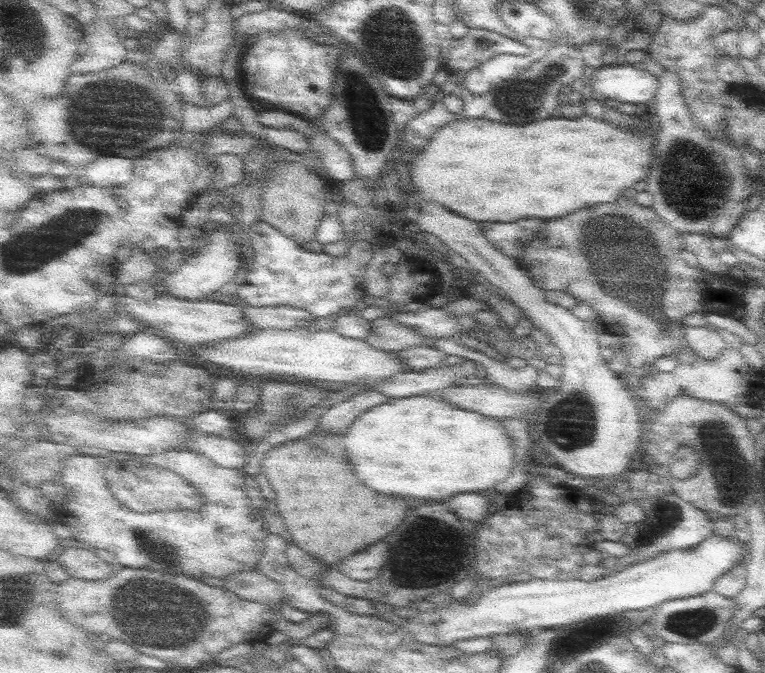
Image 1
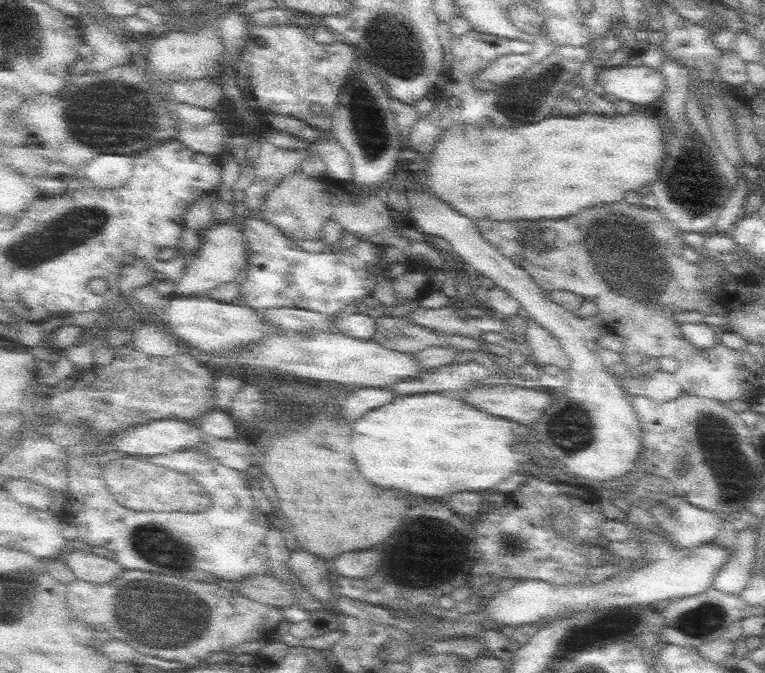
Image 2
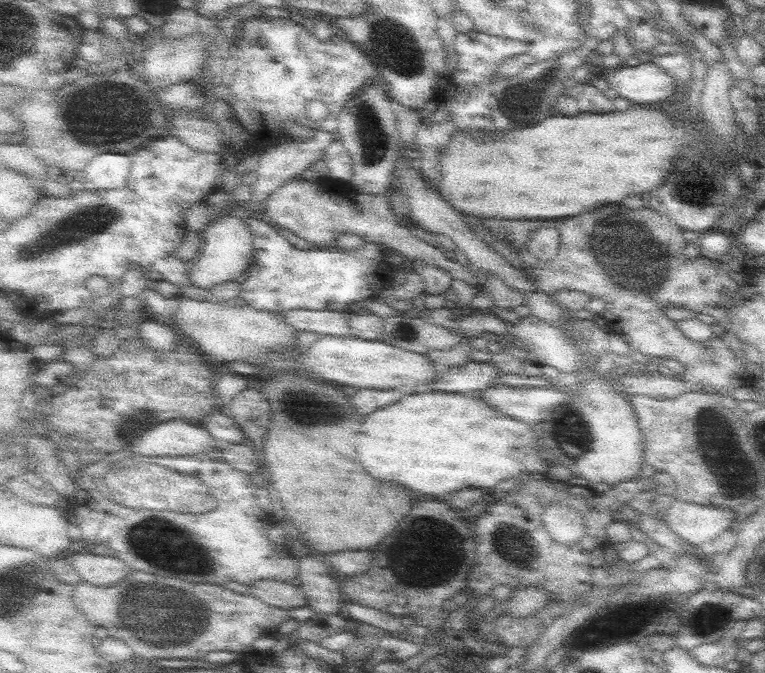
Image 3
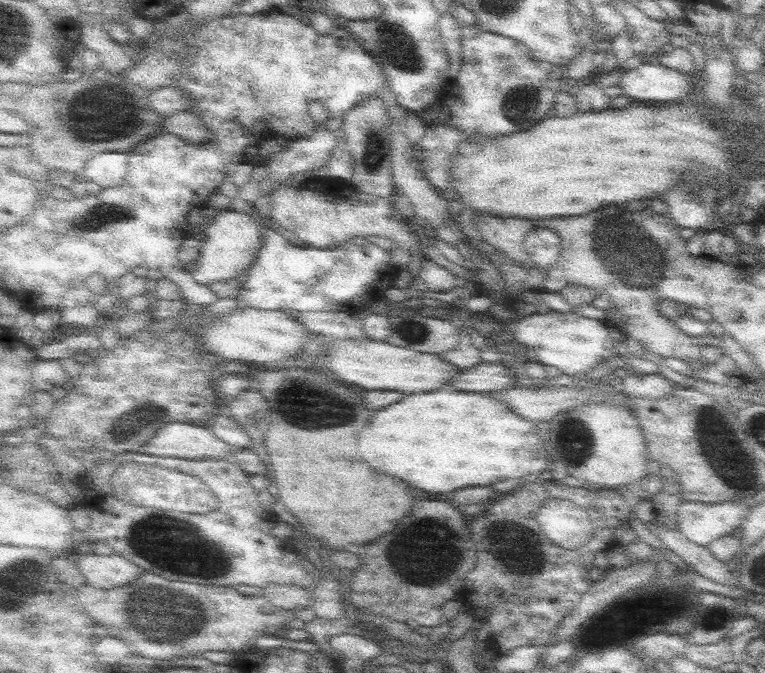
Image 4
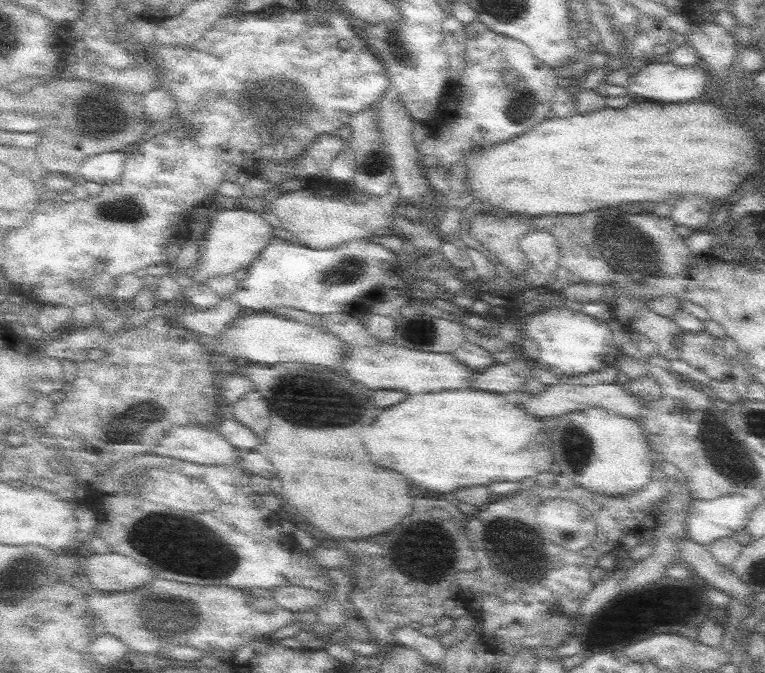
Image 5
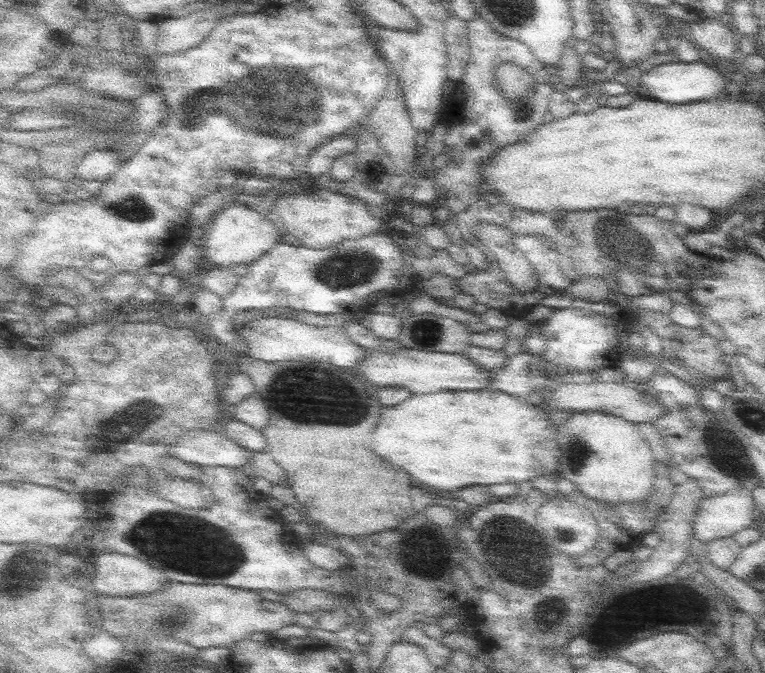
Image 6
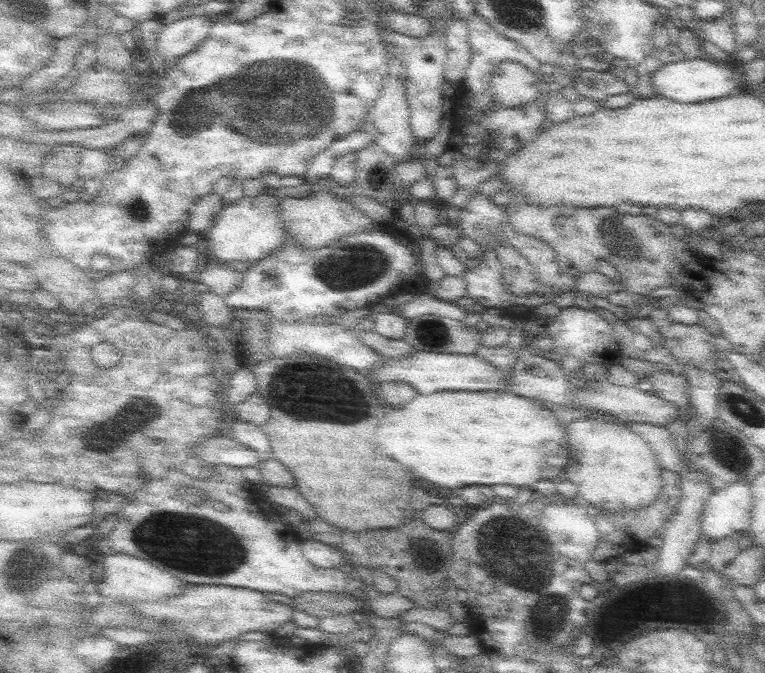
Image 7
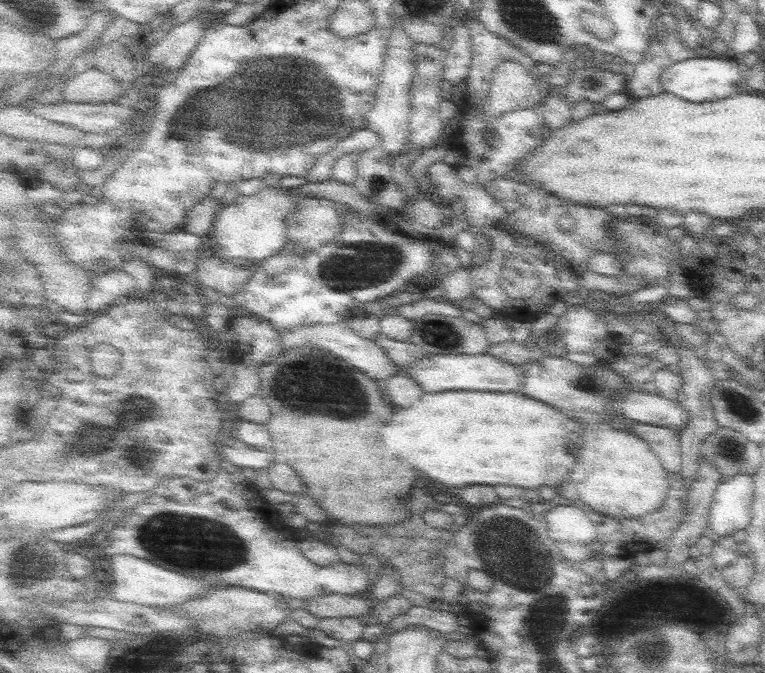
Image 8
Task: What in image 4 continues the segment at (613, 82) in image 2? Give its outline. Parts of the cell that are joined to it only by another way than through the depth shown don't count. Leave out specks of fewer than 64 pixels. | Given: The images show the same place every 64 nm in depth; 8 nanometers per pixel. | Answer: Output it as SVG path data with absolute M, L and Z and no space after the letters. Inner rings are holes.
M654 60L620 76L619 88L630 100L663 103L686 97L700 84L698 74L684 75Z

